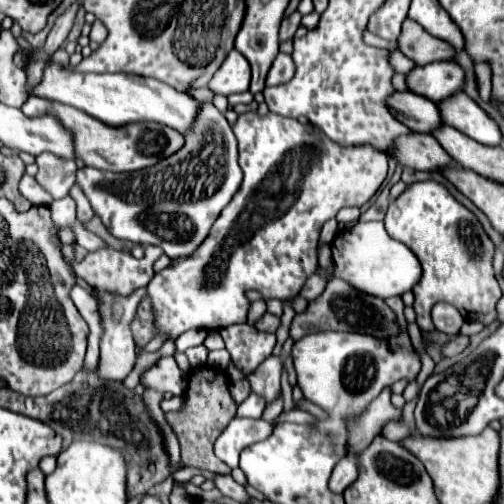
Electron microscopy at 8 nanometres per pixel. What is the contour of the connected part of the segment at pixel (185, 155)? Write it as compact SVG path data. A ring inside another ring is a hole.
M212 101L200 103L200 115L196 115L192 131L184 137L186 143L180 151L142 171L110 173L80 167L76 175L76 183L82 187L94 213L100 215L114 237L158 245L170 259L188 257L196 251L242 183L236 137Z

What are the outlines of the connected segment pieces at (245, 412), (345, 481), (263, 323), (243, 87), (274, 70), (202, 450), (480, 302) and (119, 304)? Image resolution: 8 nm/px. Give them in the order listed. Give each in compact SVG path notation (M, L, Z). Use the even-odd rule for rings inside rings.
M250 393L250 397L236 409L236 417L244 417L244 419L260 419L262 411L264 411L266 403L262 397Z
M348 453L348 455L334 467L332 477L330 477L330 491L332 491L332 493L342 493L342 491L358 477L356 459L358 459L358 453Z
M264 313L264 315L254 323L256 329L260 329L260 331L270 331L270 333L276 333L278 325L280 325L280 319L274 317L272 313Z
M236 49L228 53L226 61L222 67L216 71L212 81L208 83L210 91L222 93L222 95L232 95L232 93L242 93L248 91L250 87L250 67L244 55L240 55Z
M278 53L278 57L274 59L272 67L270 67L270 73L266 77L266 85L272 87L272 85L280 85L280 83L286 83L288 79L292 79L296 67L294 67L294 61L290 55L286 53Z
M204 365L204 371L192 371L188 377L188 389L184 391L182 399L184 407L180 411L166 413L166 419L180 441L182 463L210 473L230 473L230 467L214 455L216 437L234 419L234 401L228 391L228 375L220 367L210 365Z
M436 181L408 185L406 191L390 203L384 225L388 235L412 249L422 265L422 277L412 289L416 297L416 323L422 331L434 331L430 311L440 301L460 309L466 321L474 321L476 317L482 325L490 325L498 319L496 303L500 301L502 291L492 269L494 243L484 233L474 213L460 205L444 185Z
M146 287L136 289L128 299L120 299L118 295L110 295L110 293L100 293L96 291L96 295L100 297L100 315L102 315L102 325L104 325L104 337L100 343L100 365L98 365L98 375L104 381L124 381L128 377L128 373L134 369L136 365L136 351L134 351L134 339L132 339L132 329L130 329L130 321L134 319L136 307L140 303L140 299L146 295Z

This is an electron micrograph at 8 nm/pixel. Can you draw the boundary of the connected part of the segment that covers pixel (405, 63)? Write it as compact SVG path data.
M399 50L392 51L392 55L400 55L400 57L396 57L396 61L392 61L392 63L390 63L393 69L398 73L407 74L416 66L414 61L408 59Z

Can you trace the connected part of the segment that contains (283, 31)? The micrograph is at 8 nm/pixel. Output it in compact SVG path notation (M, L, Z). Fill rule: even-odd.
M296 11L288 19L282 21L282 27L280 27L280 43L284 43L284 41L288 41L288 39L294 37L296 29L300 27L300 19L302 19L302 15Z

